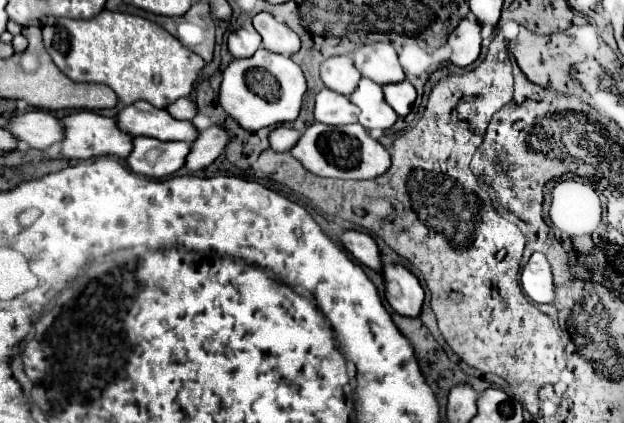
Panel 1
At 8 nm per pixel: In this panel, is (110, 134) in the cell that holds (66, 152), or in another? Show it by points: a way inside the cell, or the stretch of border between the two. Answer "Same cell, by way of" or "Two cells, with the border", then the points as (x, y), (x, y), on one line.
Same cell, by way of (93, 127)

